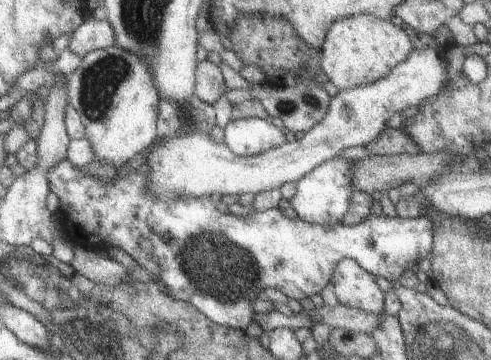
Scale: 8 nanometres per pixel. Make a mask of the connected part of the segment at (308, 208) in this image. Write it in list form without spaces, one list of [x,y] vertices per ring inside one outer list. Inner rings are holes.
[[[337,154],[331,159],[309,170],[302,178],[295,182],[294,194],[288,199],[290,208],[297,217],[308,224],[332,226],[340,223],[343,214],[346,214],[352,190],[352,169],[354,162]]]

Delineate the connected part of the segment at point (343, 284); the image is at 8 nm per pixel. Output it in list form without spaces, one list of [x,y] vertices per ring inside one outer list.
[[[342,259],[332,271],[330,284],[341,305],[381,314],[383,293],[377,287],[375,277],[362,270],[357,262]]]

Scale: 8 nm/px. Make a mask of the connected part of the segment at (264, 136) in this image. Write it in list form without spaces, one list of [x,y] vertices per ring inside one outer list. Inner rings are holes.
[[[256,117],[227,122],[222,146],[235,157],[251,157],[280,146],[286,139],[280,126],[270,119]]]

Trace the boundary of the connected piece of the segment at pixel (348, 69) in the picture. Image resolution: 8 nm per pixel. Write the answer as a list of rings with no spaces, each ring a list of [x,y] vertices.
[[[357,14],[337,18],[327,28],[318,50],[318,68],[339,91],[370,84],[382,78],[413,51],[412,40],[388,20]]]

